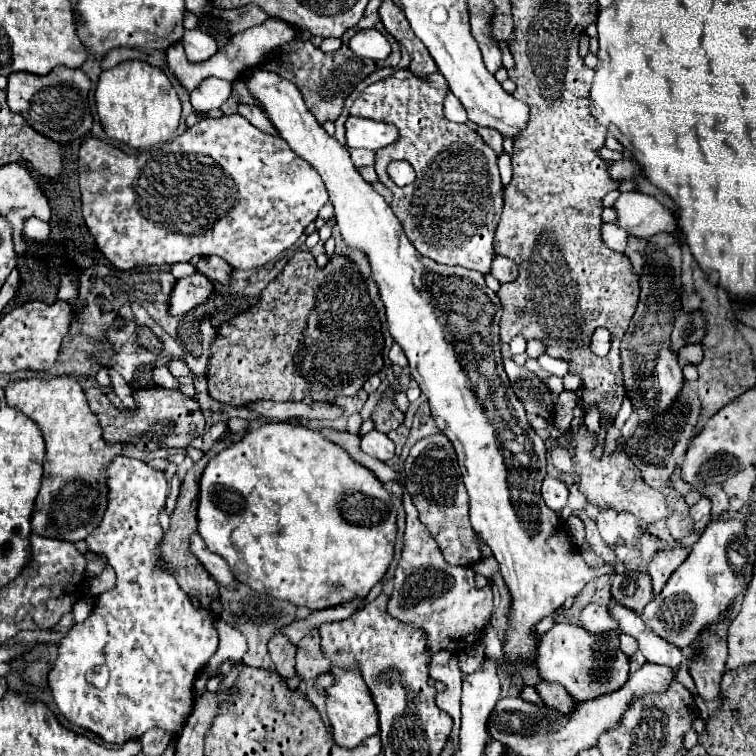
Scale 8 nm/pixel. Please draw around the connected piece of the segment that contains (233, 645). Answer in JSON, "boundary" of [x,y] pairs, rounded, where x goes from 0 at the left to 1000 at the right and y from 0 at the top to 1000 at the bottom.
{"boundary":[[[286,820],[286,831],[291,839],[291,852],[288,852],[288,860],[283,862],[283,868],[278,870],[275,881],[272,881],[275,894],[280,894],[280,889],[294,876],[299,876],[299,873],[315,876],[325,862],[325,844],[312,831],[304,831],[296,820]]]}

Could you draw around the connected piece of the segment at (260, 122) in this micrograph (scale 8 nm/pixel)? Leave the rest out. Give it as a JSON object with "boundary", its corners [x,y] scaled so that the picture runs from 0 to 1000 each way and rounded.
{"boundary":[[[317,138],[315,140],[315,151],[323,153],[333,167],[339,167],[344,175],[352,175],[352,177],[360,177],[360,180],[368,180],[368,175],[362,172],[357,156],[339,140],[325,140],[325,138]]]}

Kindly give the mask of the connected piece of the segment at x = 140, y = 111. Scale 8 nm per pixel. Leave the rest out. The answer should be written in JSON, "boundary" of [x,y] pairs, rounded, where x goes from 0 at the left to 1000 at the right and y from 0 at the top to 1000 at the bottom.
{"boundary":[[[167,79],[138,93],[127,116],[127,146],[138,175],[175,196],[196,196],[220,188],[238,161],[238,130],[222,98],[190,79]]]}

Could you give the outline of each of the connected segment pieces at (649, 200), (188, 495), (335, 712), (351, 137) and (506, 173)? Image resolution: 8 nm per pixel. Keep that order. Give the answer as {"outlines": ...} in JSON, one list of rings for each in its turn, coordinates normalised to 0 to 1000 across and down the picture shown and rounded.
{"outlines":[[[[828,254],[812,270],[817,280],[817,299],[831,310],[856,316],[873,307],[892,307],[892,283],[878,270],[873,270],[865,259],[852,254]]],[[[320,569],[317,574],[302,574],[299,579],[283,585],[283,590],[270,601],[270,606],[265,606],[249,624],[246,624],[246,632],[241,638],[241,646],[238,646],[238,656],[235,656],[235,667],[233,667],[233,675],[230,680],[225,683],[225,701],[222,706],[217,709],[214,714],[214,735],[220,741],[220,751],[225,751],[225,757],[230,757],[230,765],[235,767],[235,772],[249,783],[249,788],[257,788],[267,796],[270,804],[278,804],[278,796],[288,791],[288,772],[278,765],[275,754],[259,741],[259,735],[251,730],[251,709],[259,704],[259,675],[262,675],[262,640],[265,640],[265,630],[275,614],[278,606],[283,606],[288,598],[294,598],[296,593],[302,593],[307,585],[312,585],[317,577],[323,577],[328,569]]],[[[439,886],[439,892],[444,902],[439,910],[431,913],[431,934],[434,934],[434,952],[439,960],[439,974],[450,987],[471,989],[487,974],[495,974],[500,968],[500,942],[474,889],[442,889]]],[[[463,153],[458,164],[458,190],[463,196],[503,198],[526,185],[526,169],[513,161]]],[[[667,201],[659,209],[659,222],[661,222],[661,235],[664,235],[664,249],[669,249],[677,238],[677,220],[675,220],[675,206]]]]}

